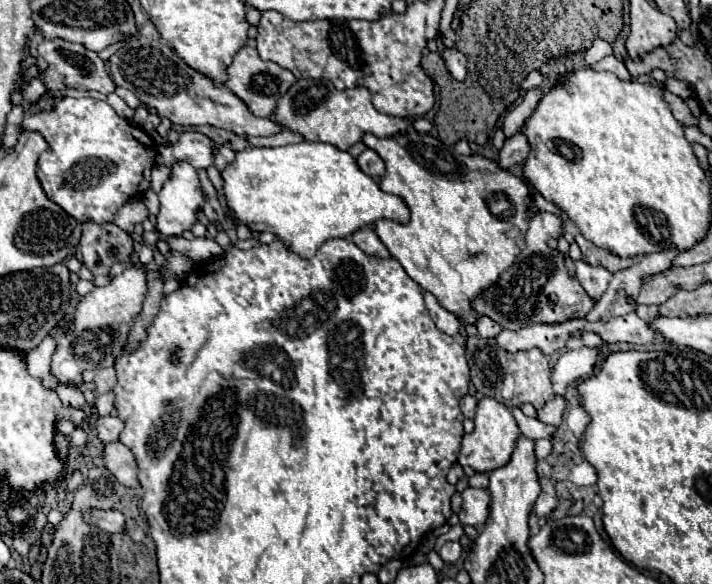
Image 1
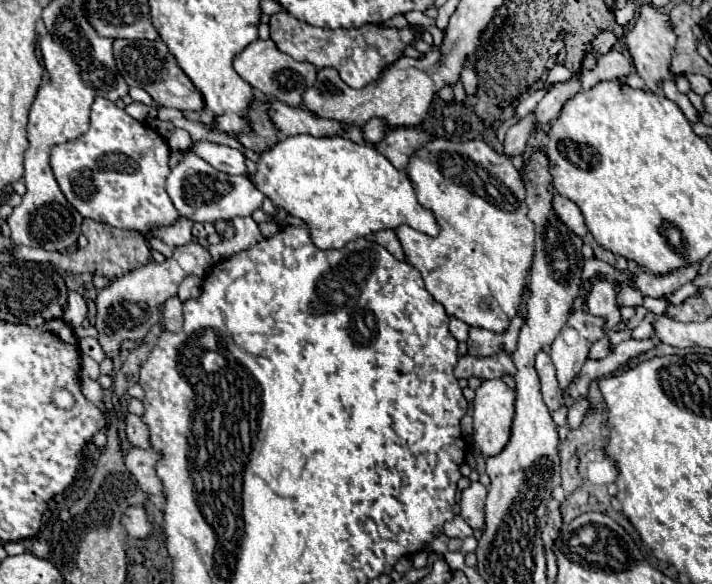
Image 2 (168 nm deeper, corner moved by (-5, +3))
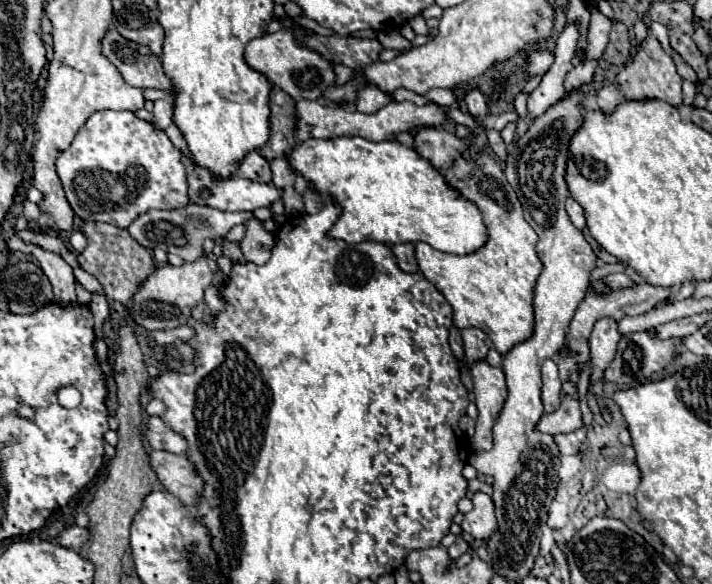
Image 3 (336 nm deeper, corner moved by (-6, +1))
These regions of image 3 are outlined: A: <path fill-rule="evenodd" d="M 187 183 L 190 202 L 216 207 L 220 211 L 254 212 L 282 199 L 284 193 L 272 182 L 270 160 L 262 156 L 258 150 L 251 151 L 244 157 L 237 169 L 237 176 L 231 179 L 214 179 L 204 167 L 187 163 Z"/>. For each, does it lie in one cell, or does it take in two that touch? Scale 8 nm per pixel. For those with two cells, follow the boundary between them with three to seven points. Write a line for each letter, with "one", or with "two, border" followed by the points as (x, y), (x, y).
A: two, border (237, 176), (257, 180), (261, 183), (271, 182)

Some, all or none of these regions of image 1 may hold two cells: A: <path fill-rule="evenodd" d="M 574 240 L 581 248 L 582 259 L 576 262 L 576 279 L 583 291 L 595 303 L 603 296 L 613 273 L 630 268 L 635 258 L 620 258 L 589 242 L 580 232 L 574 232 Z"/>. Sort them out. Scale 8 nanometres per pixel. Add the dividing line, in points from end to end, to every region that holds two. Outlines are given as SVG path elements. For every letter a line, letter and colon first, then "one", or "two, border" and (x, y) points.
A: two, border (581, 259), (590, 265), (600, 265), (612, 273)

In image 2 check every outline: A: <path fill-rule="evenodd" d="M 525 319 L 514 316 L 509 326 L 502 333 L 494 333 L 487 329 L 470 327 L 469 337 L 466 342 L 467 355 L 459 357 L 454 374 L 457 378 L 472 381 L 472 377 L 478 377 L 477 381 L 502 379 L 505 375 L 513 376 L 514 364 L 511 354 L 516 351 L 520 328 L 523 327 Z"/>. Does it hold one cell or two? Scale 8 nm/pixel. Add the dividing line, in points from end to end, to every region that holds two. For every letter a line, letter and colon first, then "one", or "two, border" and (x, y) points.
A: two, border (468, 354), (486, 356), (498, 351), (505, 351), (510, 354)

